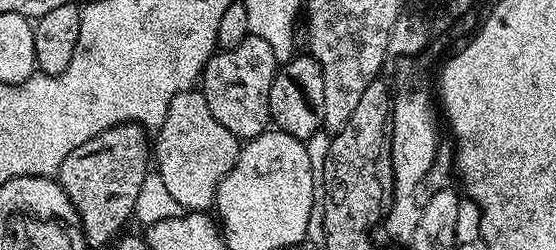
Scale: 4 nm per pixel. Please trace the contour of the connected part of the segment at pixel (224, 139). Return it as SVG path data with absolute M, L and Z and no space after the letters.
M202 90L177 93L156 135L159 136L153 139L153 163L159 166L157 174L165 181L172 197L183 206L184 212L214 208L217 189L233 169L241 143L217 117L213 117L213 113L209 113Z

